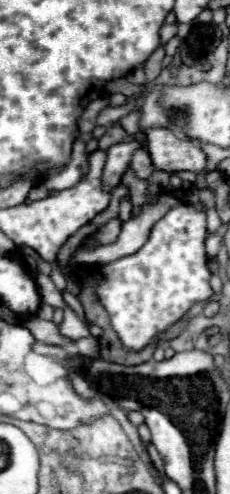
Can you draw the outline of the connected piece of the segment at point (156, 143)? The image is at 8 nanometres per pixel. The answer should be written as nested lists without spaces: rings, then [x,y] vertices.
[[[148,128],[144,130],[148,140],[148,152],[154,160],[156,170],[164,172],[202,172],[206,166],[206,156],[196,142],[176,136],[170,128]]]

